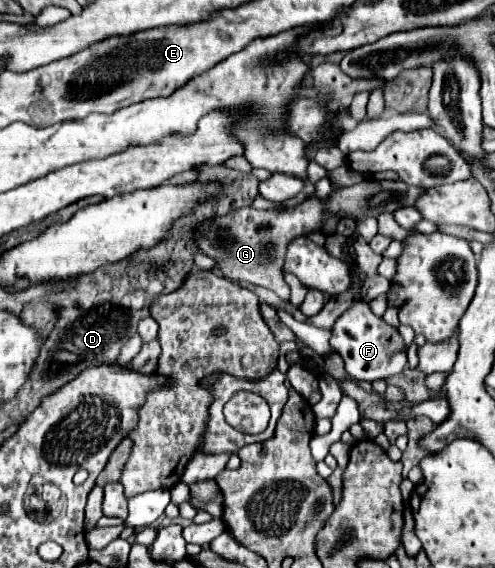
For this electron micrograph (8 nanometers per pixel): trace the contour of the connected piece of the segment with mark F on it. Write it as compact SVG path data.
M358 300L354 302L334 324L330 346L344 358L344 368L354 380L374 382L378 378L392 378L400 374L408 360L406 360L406 344L400 332L386 324L380 316L376 316L368 302Z

